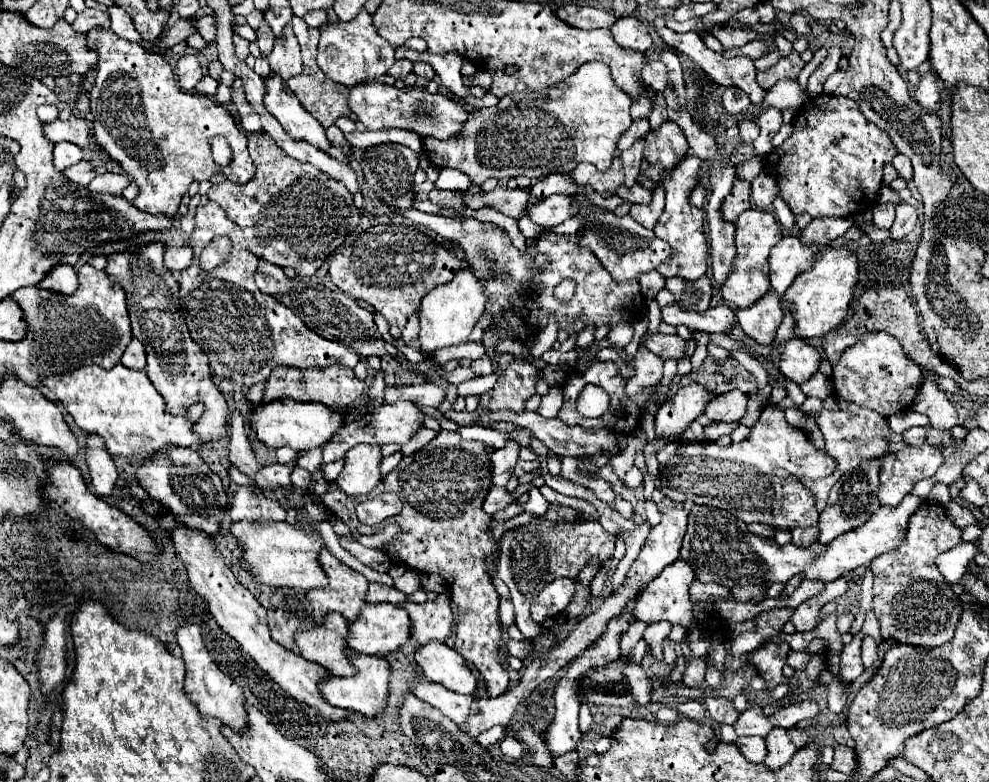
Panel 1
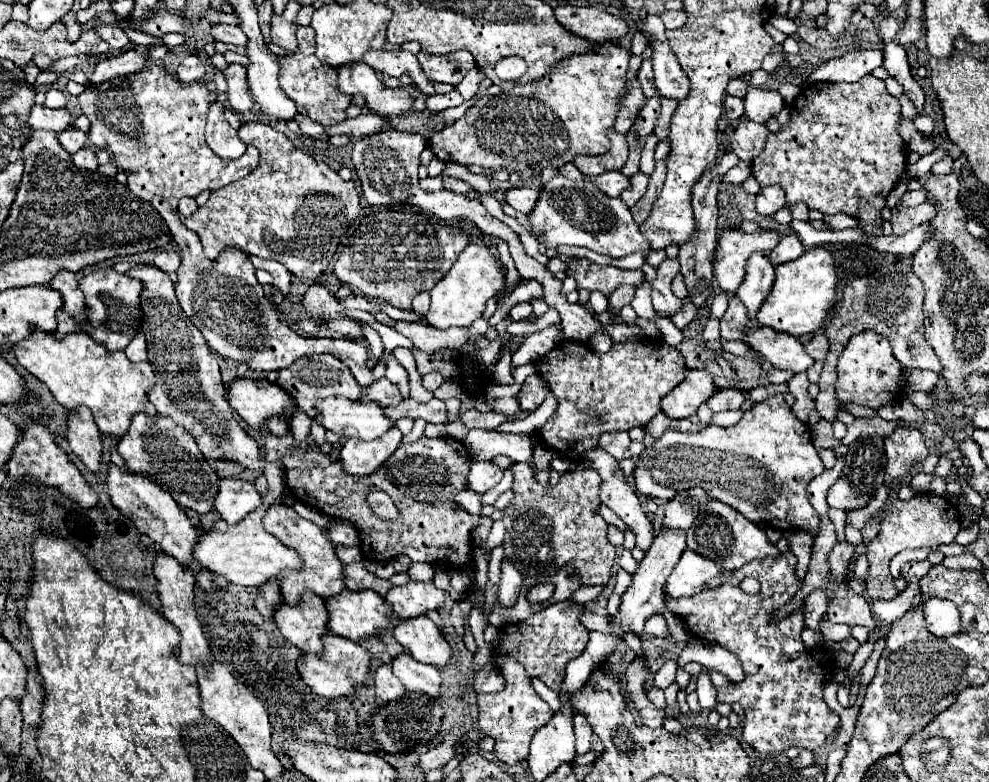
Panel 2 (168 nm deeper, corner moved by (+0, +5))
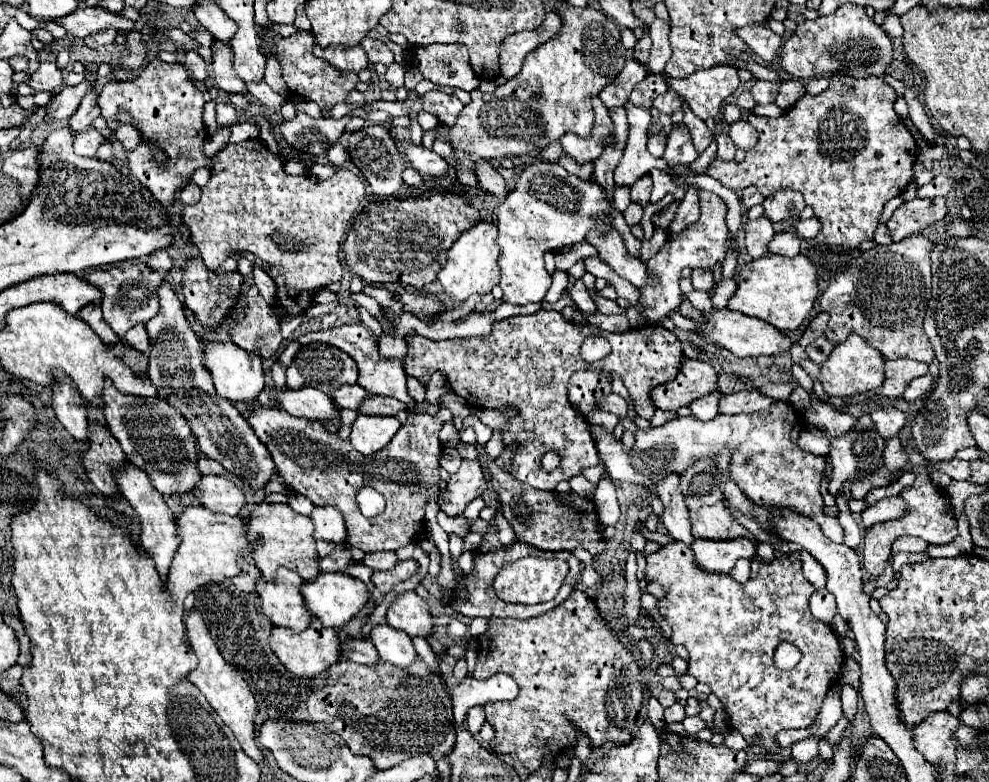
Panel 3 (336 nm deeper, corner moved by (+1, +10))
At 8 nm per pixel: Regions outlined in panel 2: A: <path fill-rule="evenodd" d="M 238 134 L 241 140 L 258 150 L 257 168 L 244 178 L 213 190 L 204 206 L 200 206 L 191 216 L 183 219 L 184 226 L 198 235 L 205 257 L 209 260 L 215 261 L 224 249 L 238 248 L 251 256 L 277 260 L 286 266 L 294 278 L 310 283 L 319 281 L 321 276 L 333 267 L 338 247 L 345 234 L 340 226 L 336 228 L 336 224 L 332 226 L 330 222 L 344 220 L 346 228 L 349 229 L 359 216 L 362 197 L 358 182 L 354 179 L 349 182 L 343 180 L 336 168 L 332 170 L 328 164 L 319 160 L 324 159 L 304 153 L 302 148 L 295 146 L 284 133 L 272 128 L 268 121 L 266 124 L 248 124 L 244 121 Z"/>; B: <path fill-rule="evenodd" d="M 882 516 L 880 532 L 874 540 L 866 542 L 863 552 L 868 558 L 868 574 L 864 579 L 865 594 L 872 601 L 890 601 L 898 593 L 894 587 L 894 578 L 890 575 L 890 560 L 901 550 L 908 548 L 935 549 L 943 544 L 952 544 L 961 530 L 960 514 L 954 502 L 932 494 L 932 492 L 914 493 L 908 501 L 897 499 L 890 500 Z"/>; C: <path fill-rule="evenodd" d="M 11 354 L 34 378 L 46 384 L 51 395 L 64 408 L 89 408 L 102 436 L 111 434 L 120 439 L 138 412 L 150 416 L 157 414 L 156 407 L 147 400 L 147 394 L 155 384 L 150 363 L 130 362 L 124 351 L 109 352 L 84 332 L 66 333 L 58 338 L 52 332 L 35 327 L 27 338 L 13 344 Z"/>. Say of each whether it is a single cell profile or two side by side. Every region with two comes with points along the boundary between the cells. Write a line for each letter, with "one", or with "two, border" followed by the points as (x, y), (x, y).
A: one
B: one
C: one

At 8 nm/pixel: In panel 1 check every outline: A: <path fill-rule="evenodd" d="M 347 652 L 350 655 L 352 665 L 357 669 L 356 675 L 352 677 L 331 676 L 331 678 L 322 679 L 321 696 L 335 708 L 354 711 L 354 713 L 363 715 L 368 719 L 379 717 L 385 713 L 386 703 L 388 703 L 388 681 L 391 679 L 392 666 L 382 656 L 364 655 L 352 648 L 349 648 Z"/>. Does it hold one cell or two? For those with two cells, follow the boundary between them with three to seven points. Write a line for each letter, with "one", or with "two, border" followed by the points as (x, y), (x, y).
A: one

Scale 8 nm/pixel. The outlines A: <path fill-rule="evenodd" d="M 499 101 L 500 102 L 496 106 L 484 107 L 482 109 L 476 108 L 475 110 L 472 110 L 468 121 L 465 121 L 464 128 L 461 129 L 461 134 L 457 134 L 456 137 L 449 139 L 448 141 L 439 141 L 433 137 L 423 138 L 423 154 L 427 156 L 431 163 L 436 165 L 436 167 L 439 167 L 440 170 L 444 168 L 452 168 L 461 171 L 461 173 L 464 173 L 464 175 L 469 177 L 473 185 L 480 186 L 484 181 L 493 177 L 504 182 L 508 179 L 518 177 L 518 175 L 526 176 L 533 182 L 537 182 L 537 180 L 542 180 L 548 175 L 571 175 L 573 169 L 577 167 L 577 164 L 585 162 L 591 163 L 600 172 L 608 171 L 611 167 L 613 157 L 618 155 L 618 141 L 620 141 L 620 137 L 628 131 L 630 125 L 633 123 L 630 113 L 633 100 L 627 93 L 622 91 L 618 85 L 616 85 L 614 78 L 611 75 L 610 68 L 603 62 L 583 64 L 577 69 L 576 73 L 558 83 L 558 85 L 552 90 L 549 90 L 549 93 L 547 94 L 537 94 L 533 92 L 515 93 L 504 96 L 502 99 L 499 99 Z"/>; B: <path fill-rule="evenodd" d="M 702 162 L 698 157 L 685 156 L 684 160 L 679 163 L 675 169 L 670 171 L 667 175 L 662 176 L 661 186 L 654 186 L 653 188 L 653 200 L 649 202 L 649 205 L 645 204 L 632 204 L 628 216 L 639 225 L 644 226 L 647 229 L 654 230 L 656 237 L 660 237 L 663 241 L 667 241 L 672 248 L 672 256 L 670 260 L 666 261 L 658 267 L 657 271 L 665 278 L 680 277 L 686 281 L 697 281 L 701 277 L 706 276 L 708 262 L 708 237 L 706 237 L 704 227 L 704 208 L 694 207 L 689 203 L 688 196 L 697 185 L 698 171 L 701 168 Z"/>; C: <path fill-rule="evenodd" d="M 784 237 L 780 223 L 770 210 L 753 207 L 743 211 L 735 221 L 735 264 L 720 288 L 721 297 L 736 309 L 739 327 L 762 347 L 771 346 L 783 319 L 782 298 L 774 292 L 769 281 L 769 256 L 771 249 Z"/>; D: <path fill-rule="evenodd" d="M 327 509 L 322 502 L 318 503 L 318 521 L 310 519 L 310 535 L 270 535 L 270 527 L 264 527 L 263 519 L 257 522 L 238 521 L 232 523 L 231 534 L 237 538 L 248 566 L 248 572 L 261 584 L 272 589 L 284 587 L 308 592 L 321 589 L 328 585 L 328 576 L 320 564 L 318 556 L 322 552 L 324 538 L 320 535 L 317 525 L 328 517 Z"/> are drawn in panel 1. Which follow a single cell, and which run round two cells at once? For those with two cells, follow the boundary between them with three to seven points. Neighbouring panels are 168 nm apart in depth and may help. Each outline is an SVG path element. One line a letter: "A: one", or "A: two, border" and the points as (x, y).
A: one
B: two, border (662, 185), (664, 206), (653, 229)
C: two, border (773, 291), (767, 292), (745, 308), (738, 307), (736, 309)
D: one

